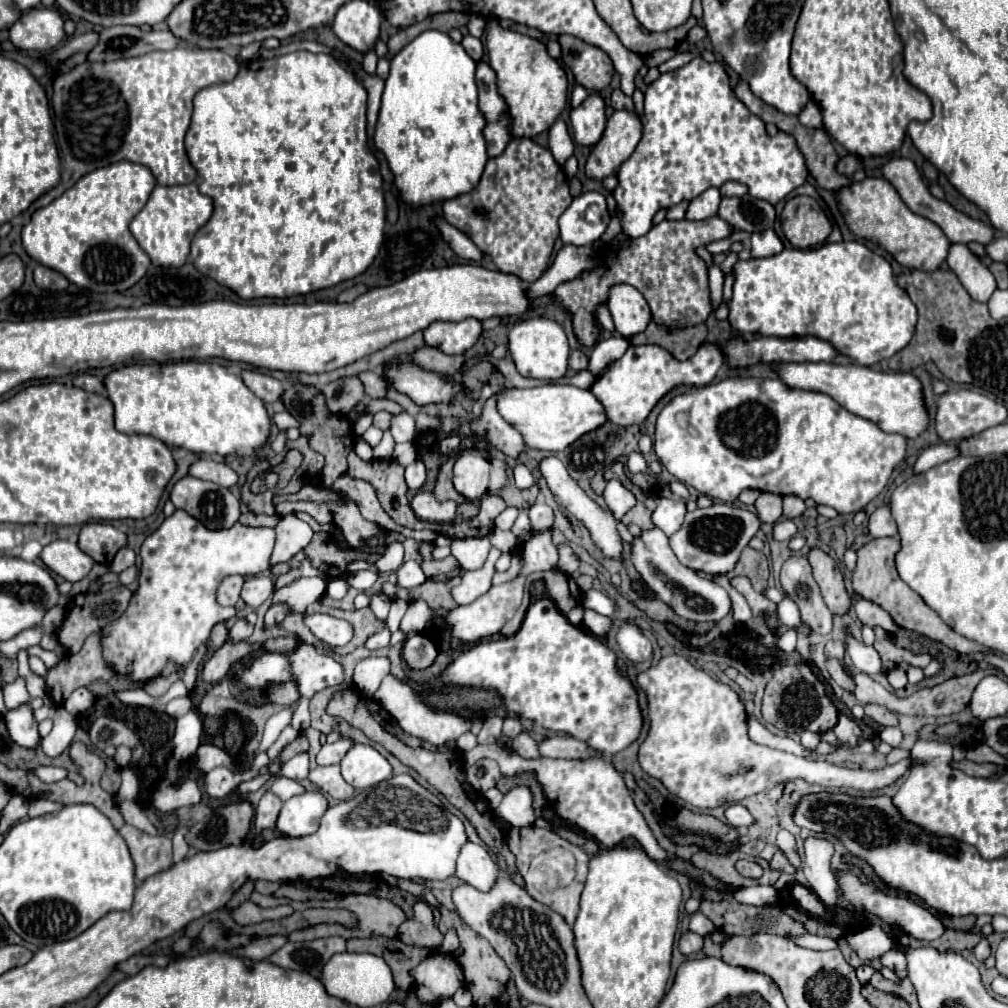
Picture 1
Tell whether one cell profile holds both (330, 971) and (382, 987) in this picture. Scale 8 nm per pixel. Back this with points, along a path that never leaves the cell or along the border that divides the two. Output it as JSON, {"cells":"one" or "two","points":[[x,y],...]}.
{"cells":"one","points":[[358,975]]}

